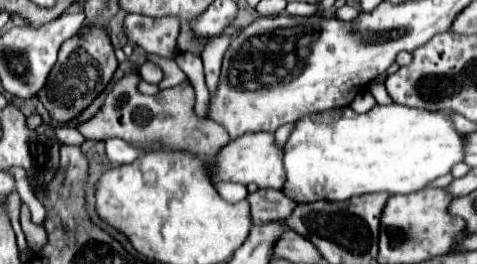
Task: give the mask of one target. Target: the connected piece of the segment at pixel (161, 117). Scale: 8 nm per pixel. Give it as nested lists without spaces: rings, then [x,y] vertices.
[[[132,72],[124,76],[120,82],[114,84],[112,92],[108,92],[106,102],[98,110],[98,114],[80,124],[78,130],[88,140],[106,140],[106,138],[122,138],[132,144],[140,144],[144,148],[180,148],[190,150],[196,154],[204,154],[208,158],[216,156],[232,138],[228,138],[228,132],[222,124],[214,120],[200,120],[194,114],[194,88],[186,80],[174,88],[162,90],[156,96],[144,96],[136,90],[138,86],[138,72]]]

